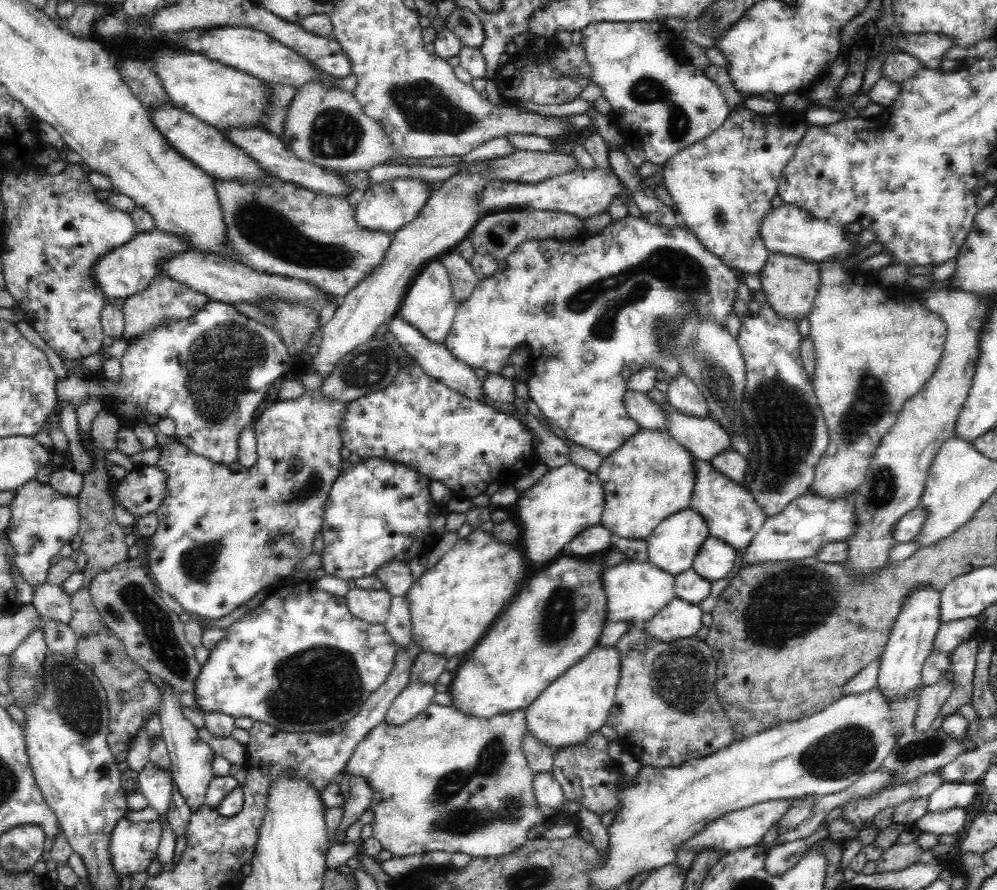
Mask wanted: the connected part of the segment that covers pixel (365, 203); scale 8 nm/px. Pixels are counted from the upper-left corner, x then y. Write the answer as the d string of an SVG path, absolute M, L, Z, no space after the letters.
M397 178L386 184L372 185L354 208L356 224L372 232L395 233L420 214L429 196L426 181L422 179Z

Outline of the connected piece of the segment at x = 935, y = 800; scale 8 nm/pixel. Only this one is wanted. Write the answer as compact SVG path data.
M965 782L942 783L940 788L928 794L926 813L937 813L953 808L966 809L976 796L974 785Z

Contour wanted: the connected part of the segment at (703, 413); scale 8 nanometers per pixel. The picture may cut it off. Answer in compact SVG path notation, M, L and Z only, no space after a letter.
M684 374L668 380L667 403L684 416L708 417L709 406L699 388Z

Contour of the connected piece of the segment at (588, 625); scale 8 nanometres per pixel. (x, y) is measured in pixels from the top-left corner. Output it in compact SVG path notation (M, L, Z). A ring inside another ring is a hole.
M564 556L538 572L518 592L514 602L493 622L478 644L461 658L447 689L452 699L450 705L459 709L459 712L485 720L498 714L516 712L516 709L526 710L553 680L562 676L598 645L607 617L607 596L604 595L602 577L600 556L590 557L590 560Z

